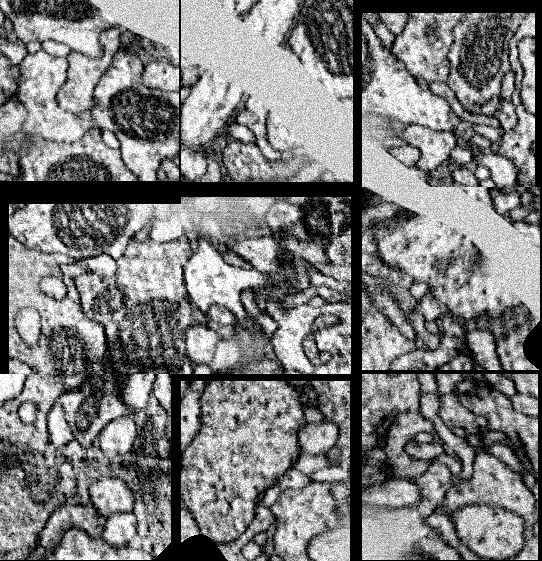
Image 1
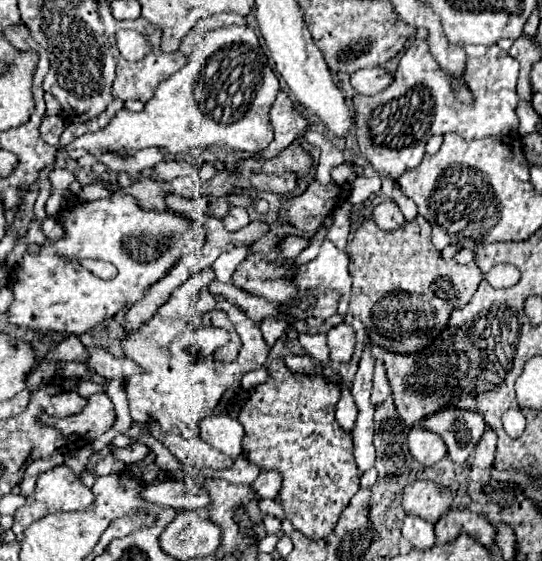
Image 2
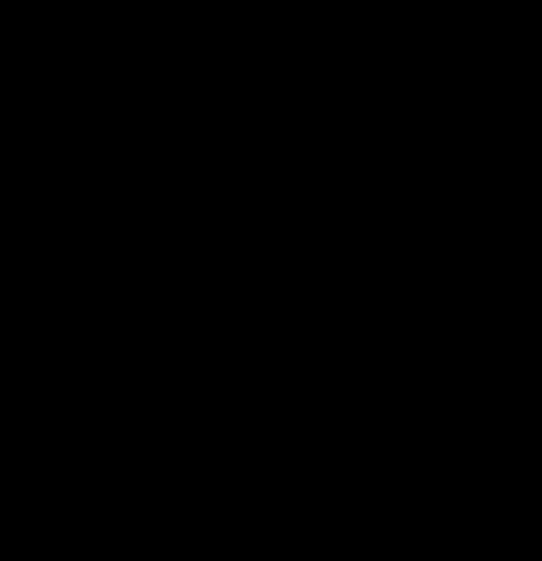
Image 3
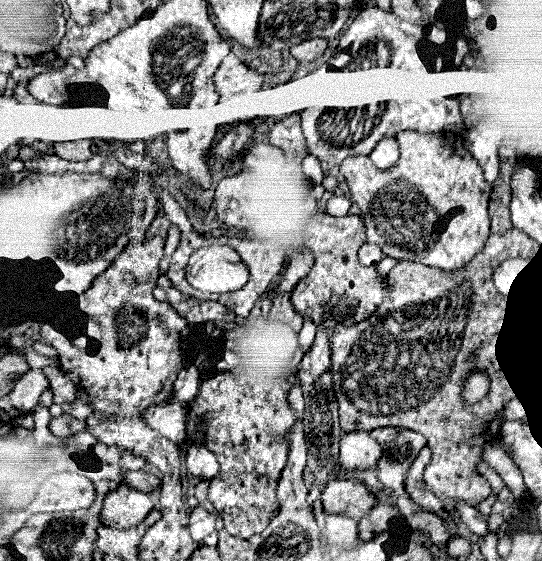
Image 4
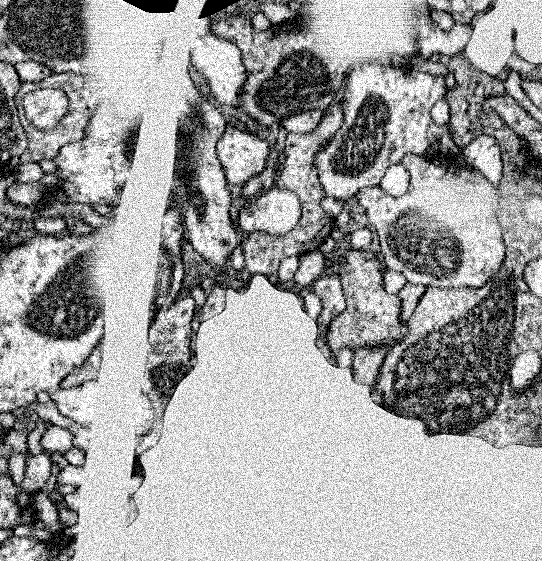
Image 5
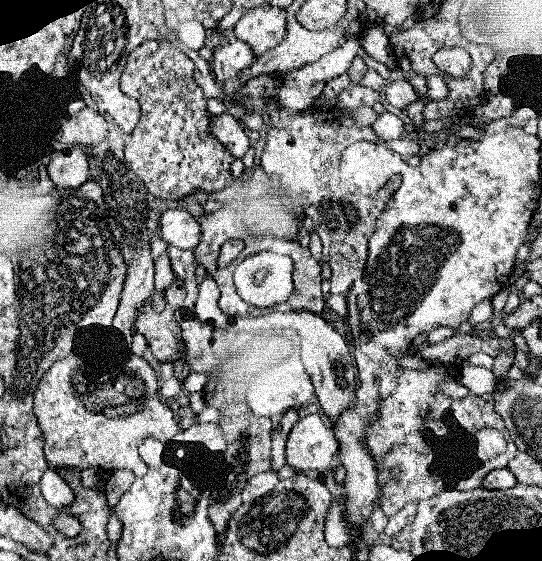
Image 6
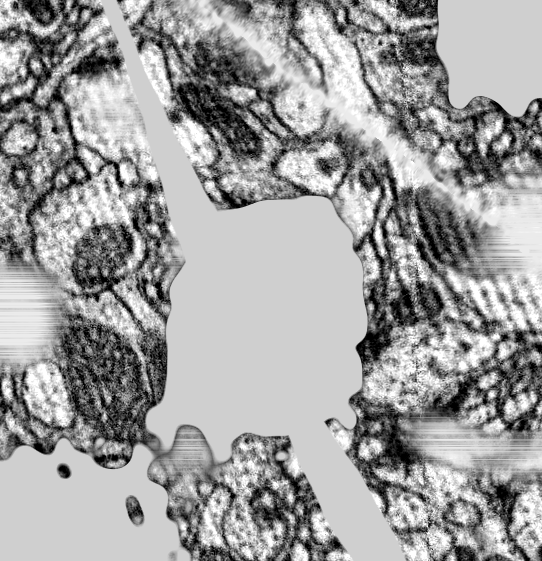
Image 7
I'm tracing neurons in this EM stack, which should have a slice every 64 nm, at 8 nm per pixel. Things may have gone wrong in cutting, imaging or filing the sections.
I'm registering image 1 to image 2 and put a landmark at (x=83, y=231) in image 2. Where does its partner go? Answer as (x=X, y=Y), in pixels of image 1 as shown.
(x=484, y=196)

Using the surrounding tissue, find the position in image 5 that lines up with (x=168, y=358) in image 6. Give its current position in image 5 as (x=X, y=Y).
(x=363, y=266)

